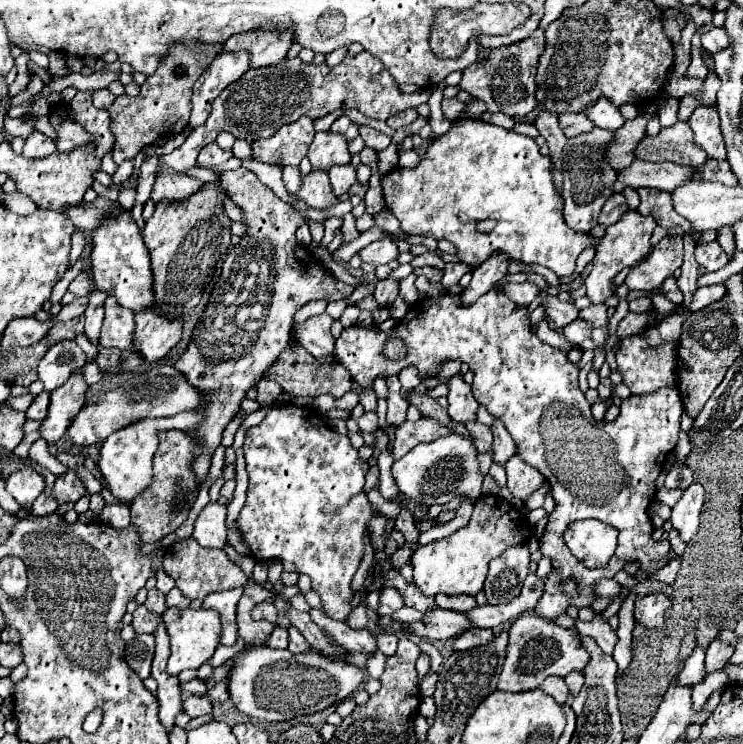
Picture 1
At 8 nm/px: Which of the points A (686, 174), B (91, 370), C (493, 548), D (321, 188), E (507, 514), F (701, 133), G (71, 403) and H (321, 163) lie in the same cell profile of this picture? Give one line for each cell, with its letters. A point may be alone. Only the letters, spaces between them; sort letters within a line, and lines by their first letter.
A
B
C E
D
F
G
H

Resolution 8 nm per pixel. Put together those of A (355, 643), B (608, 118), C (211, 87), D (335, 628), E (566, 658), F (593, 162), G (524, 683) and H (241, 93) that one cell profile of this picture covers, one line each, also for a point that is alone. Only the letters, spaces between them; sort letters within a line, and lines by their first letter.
A D
B
C
E G
F
H

